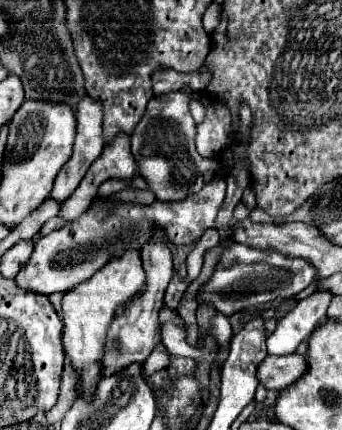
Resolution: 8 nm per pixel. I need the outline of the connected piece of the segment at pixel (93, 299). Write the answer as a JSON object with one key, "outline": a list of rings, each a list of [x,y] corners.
{"outline":[[[127,250],[121,258],[113,258],[109,266],[103,266],[91,280],[79,284],[63,298],[63,314],[65,314],[63,348],[73,362],[75,374],[83,380],[83,400],[87,402],[91,402],[95,388],[101,382],[101,356],[105,346],[105,334],[113,320],[113,312],[119,304],[125,304],[131,296],[141,292],[143,284],[145,284],[145,272],[141,266],[141,258],[135,250]]]}

